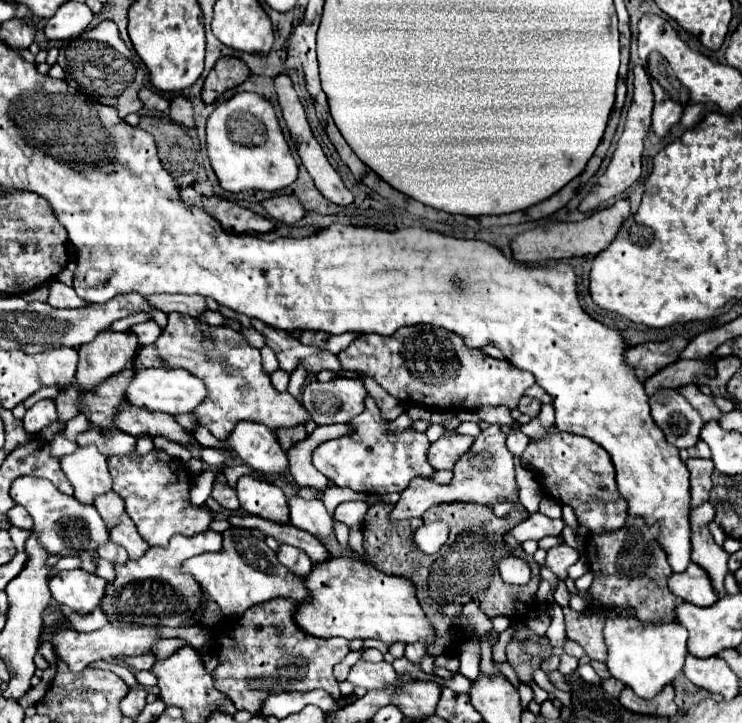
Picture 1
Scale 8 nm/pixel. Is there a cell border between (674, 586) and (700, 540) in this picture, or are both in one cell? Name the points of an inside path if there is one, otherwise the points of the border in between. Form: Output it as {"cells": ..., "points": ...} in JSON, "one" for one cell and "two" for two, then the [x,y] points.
{"cells":"two","points":[[691,562],[699,565],[701,569],[707,572],[718,599]]}

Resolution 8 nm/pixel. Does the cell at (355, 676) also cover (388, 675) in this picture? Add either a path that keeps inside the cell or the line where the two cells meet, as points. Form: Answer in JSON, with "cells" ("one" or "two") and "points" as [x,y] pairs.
{"cells":"one","points":[[376,678]]}

